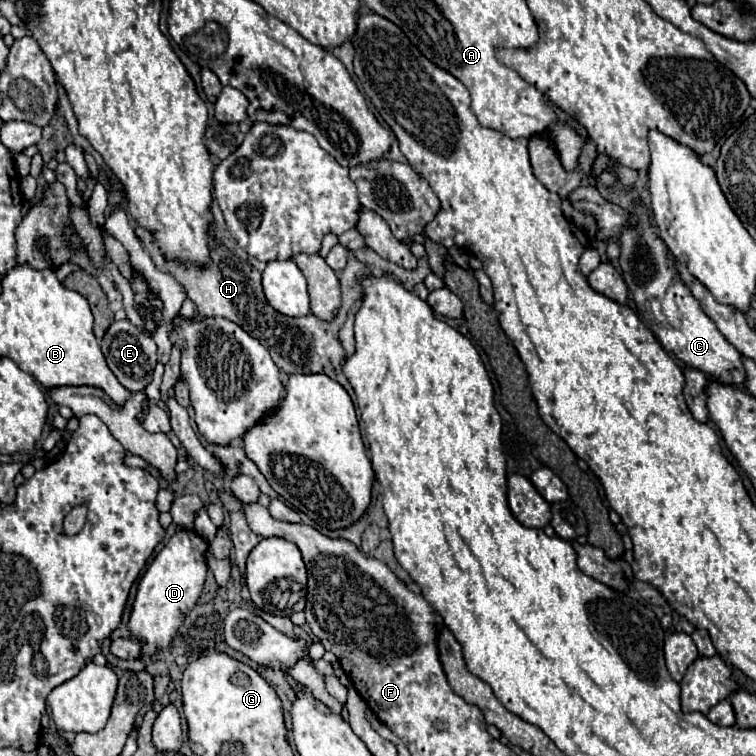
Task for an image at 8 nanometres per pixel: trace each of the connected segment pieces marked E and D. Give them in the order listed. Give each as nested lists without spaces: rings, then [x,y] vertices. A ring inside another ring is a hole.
[[[122,319],[122,321],[114,321],[108,327],[106,335],[102,337],[100,347],[102,347],[102,353],[106,357],[110,371],[116,375],[116,379],[128,391],[138,393],[138,391],[144,391],[150,385],[152,373],[154,373],[154,367],[156,367],[156,343],[152,341],[150,335],[144,335],[128,319]]]
[[[178,531],[170,537],[170,541],[142,575],[128,621],[128,631],[144,645],[140,647],[142,657],[152,657],[160,649],[166,649],[172,643],[184,617],[194,609],[206,579],[206,549],[208,543],[194,531]]]

